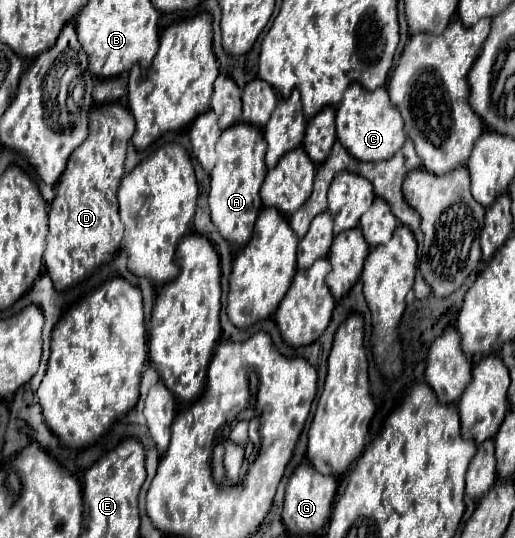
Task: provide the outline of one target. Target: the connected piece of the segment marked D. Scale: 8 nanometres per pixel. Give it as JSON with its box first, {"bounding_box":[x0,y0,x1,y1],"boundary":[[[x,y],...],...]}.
{"bounding_box":[45,103,135,289],"boundary":[[[121,103],[95,105],[89,113],[89,135],[71,153],[67,167],[55,185],[55,199],[49,205],[49,235],[45,249],[45,269],[55,289],[67,289],[89,277],[89,273],[109,261],[121,247],[123,229],[117,203],[117,187],[125,173],[123,161],[127,143],[135,131],[135,119]]]}

